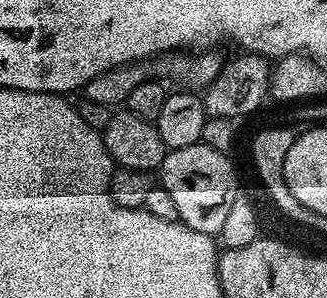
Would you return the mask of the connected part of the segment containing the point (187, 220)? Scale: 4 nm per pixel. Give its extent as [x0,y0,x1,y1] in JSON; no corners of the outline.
[158,143,240,235]

